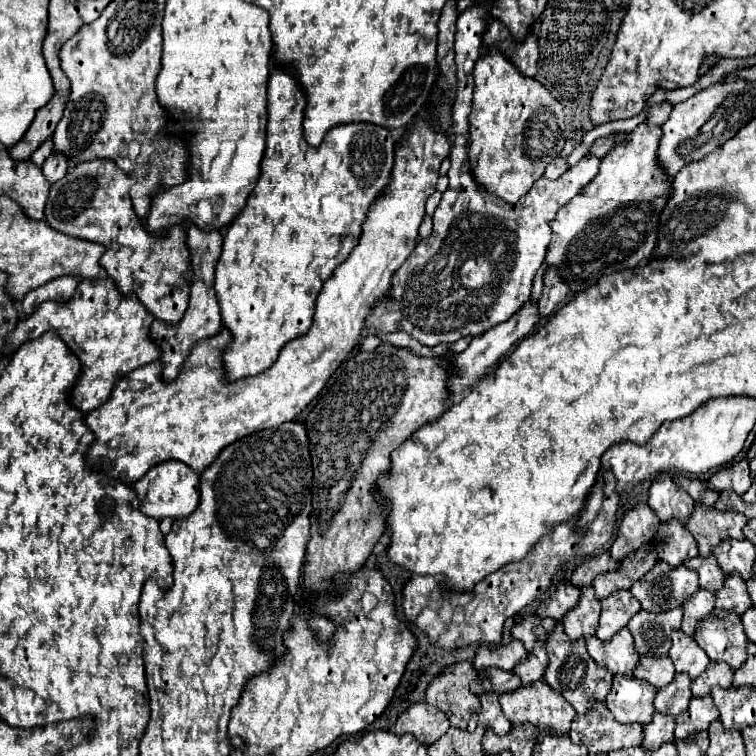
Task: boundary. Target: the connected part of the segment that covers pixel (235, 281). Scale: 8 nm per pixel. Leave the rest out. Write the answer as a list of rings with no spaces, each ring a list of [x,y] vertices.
[[[274,66],[272,72],[270,72],[270,80],[268,80],[268,130],[266,130],[266,150],[264,150],[264,158],[262,158],[262,164],[260,164],[260,178],[258,178],[258,184],[254,188],[254,192],[248,196],[246,200],[246,206],[242,208],[242,212],[230,222],[226,234],[224,234],[224,246],[222,246],[222,256],[216,264],[216,280],[214,280],[214,290],[216,290],[216,296],[218,296],[218,302],[220,302],[220,308],[222,308],[222,324],[226,328],[230,328],[234,340],[232,344],[226,348],[226,358],[224,358],[224,364],[226,364],[226,378],[230,380],[238,380],[238,378],[244,378],[244,376],[254,376],[254,374],[260,374],[264,372],[266,368],[270,368],[274,364],[274,360],[278,358],[278,352],[280,348],[294,340],[294,338],[300,338],[308,332],[310,324],[312,324],[312,316],[314,316],[314,302],[316,302],[316,296],[324,284],[324,280],[330,278],[330,274],[334,272],[334,268],[338,264],[342,264],[348,254],[352,252],[352,248],[356,246],[358,238],[360,238],[360,232],[362,232],[362,222],[366,218],[366,212],[368,212],[368,206],[370,202],[382,192],[382,188],[386,188],[388,184],[388,178],[390,178],[390,170],[392,170],[392,164],[394,164],[394,134],[392,130],[388,128],[378,128],[376,124],[366,124],[366,122],[354,122],[354,124],[338,124],[334,128],[330,128],[330,132],[326,132],[324,140],[320,146],[310,146],[306,140],[304,140],[304,134],[302,134],[302,118],[304,118],[304,110],[306,110],[306,94],[294,74],[292,68],[282,68],[282,66]]]

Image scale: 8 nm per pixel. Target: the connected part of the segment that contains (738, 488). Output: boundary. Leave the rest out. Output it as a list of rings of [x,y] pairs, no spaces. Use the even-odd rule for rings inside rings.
[[[740,460],[726,468],[720,468],[708,480],[708,488],[718,490],[718,492],[732,488],[738,496],[742,496],[750,488],[750,484],[752,484],[752,480],[750,480],[750,472],[748,472],[748,460]]]

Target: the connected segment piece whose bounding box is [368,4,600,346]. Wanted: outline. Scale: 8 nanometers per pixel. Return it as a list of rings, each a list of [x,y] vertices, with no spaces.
[[[476,4],[472,8],[466,8],[458,22],[456,22],[456,76],[458,76],[458,92],[454,100],[454,146],[450,152],[452,166],[448,170],[448,190],[442,196],[442,202],[438,204],[432,220],[434,230],[428,238],[418,240],[412,256],[400,266],[400,270],[394,274],[394,284],[390,298],[376,304],[368,316],[368,322],[378,332],[408,332],[412,338],[416,338],[424,346],[436,346],[440,342],[456,342],[464,336],[478,336],[486,332],[488,328],[506,322],[512,314],[516,314],[530,298],[532,280],[538,272],[538,268],[544,262],[546,248],[550,244],[550,220],[558,214],[562,206],[566,206],[596,174],[600,160],[594,156],[584,156],[576,166],[572,166],[568,172],[564,172],[558,180],[540,178],[534,182],[532,188],[520,199],[518,204],[506,204],[504,200],[498,200],[496,196],[490,196],[486,188],[478,188],[478,182],[474,180],[474,174],[470,172],[470,160],[468,160],[468,138],[464,140],[464,134],[470,130],[470,110],[472,110],[472,68],[474,62],[482,54],[482,36],[490,20],[490,4]]]

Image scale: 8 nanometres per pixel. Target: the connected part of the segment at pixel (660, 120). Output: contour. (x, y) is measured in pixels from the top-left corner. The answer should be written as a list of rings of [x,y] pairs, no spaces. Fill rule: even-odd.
[[[670,102],[652,104],[652,106],[648,108],[648,114],[646,114],[644,124],[658,124],[658,126],[662,126],[662,124],[668,120],[670,110],[672,110],[672,104],[670,104]]]

